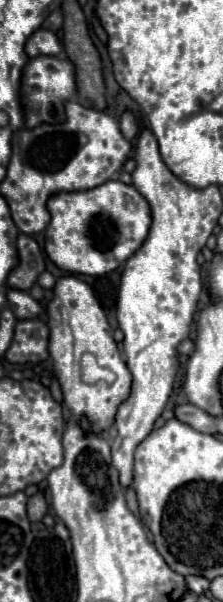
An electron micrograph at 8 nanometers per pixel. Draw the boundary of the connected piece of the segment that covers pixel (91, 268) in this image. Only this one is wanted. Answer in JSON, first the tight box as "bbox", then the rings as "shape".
{"bbox":[45,181,151,275],"shape":[[[107,181],[89,191],[59,193],[47,203],[51,223],[45,231],[45,251],[55,265],[79,275],[105,275],[115,271],[147,239],[151,211],[147,199],[121,181]]]}

